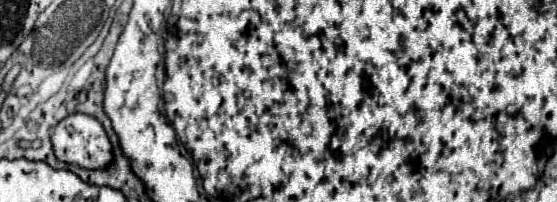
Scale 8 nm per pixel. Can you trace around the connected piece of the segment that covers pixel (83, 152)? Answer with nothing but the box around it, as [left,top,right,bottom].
[51,114,111,168]

